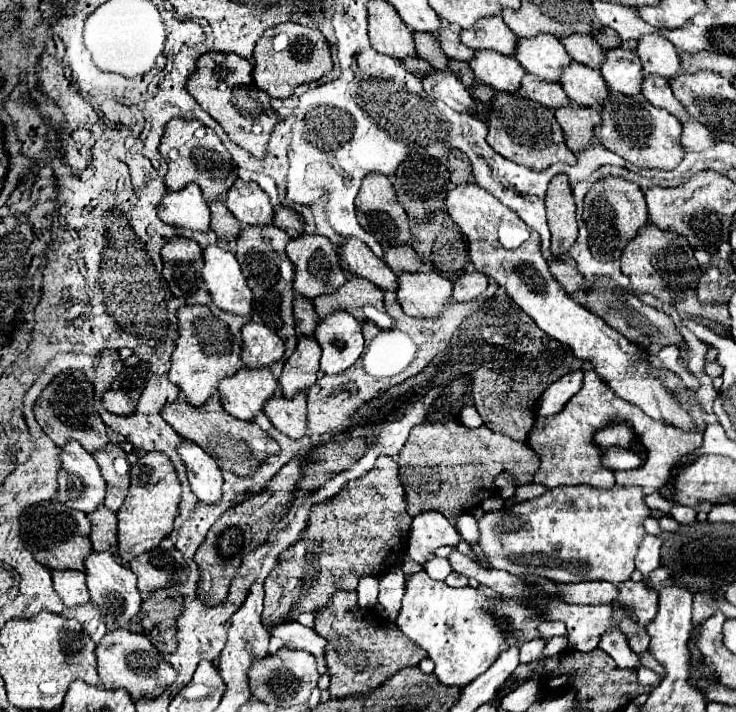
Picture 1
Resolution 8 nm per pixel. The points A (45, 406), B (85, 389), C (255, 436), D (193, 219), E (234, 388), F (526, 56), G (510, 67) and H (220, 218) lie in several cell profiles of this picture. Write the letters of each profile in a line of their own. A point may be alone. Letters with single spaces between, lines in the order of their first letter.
A B
C
D
E
F
G
H

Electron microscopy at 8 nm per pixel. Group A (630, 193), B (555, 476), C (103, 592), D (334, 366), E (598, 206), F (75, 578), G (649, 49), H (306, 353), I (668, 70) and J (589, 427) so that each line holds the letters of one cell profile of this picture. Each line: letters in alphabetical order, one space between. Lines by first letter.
A E
B J
C
D
F
G I
H

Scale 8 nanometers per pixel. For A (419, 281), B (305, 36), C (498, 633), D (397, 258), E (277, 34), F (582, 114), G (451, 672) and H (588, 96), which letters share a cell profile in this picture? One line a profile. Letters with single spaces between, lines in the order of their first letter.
A
B E
C G
D
F
H

